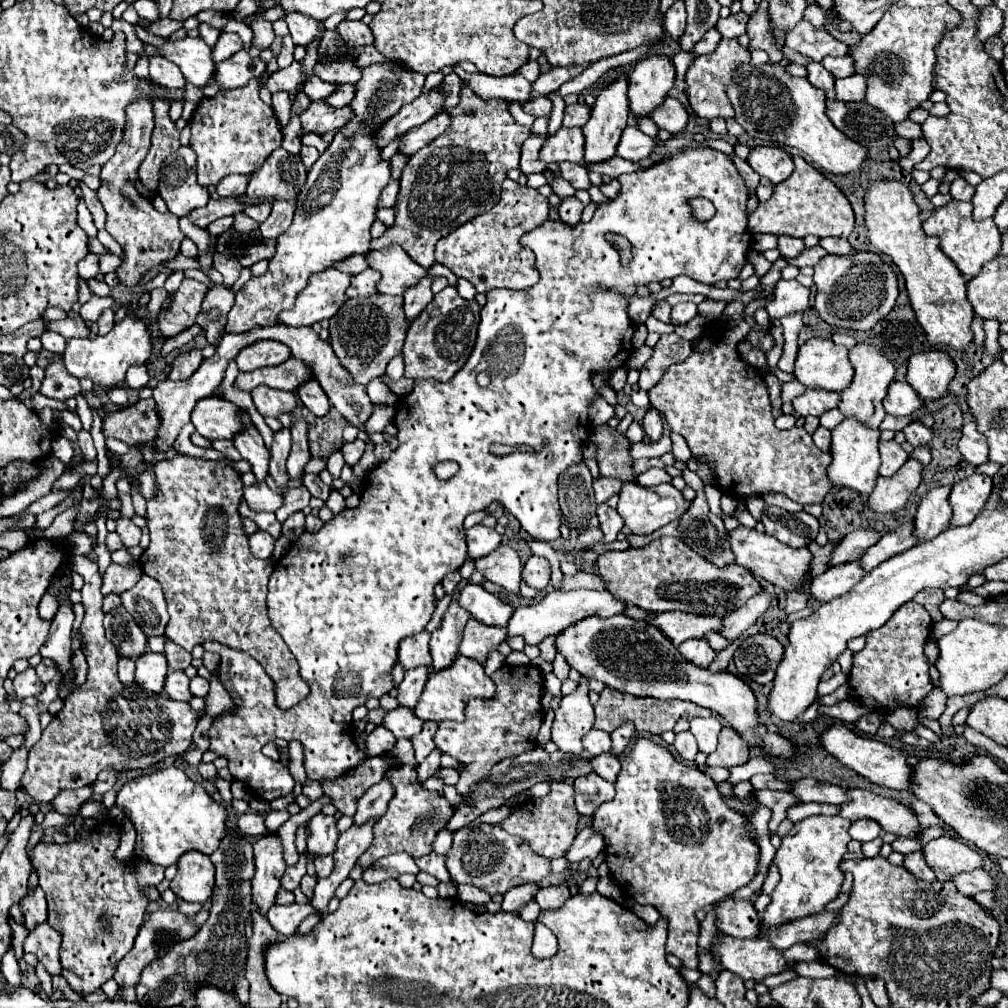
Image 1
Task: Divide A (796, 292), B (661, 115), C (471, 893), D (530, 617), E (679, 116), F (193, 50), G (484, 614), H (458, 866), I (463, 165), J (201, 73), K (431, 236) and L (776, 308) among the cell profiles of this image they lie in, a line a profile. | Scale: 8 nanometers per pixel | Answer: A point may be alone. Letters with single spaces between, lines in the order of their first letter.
A L
B E
C
D
F J
G
H
I K

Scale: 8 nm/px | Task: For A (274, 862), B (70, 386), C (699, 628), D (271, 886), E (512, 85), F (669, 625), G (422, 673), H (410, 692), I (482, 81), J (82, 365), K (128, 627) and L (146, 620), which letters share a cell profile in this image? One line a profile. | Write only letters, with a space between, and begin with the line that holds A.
A D
B
C F
E I
G H
J
K
L

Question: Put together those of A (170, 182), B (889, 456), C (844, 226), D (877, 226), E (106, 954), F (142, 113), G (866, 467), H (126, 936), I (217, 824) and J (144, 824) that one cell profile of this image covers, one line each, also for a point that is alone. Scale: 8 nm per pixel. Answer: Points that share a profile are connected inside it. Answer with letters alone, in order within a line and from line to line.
A
B
C
D
E H
F
G
I J

